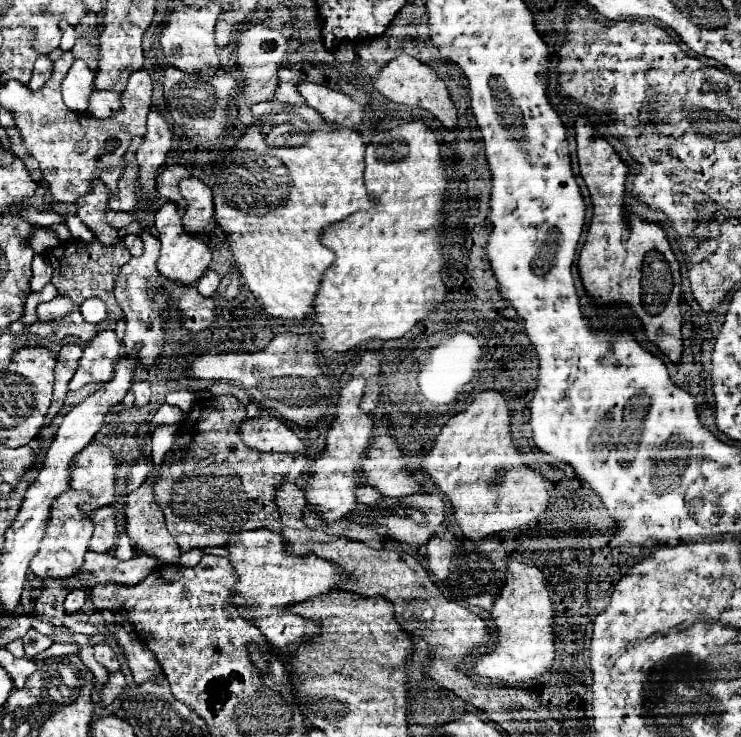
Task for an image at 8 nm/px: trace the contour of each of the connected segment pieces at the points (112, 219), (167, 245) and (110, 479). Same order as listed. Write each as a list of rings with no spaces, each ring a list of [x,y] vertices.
[[[107,211],[107,221],[111,227],[115,229],[121,229],[121,227],[127,227],[131,221],[135,221],[133,213],[121,213],[121,211]]]
[[[165,203],[157,215],[155,215],[155,229],[159,235],[159,243],[161,243],[161,257],[157,259],[157,269],[163,277],[167,277],[169,281],[175,281],[179,285],[195,285],[197,279],[207,271],[209,263],[211,263],[211,251],[207,249],[207,245],[193,237],[187,235],[181,227],[181,213],[179,207],[173,203]]]
[[[93,441],[71,461],[71,489],[89,495],[89,501],[81,505],[81,511],[91,513],[97,507],[105,507],[115,497],[115,467],[117,461],[109,447]]]

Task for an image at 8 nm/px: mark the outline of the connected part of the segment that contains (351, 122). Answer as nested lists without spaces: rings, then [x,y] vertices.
[[[307,81],[299,83],[297,91],[305,99],[305,103],[313,107],[327,123],[333,123],[333,125],[337,123],[339,127],[355,129],[363,121],[365,109],[339,91],[327,89],[317,83],[307,83]]]

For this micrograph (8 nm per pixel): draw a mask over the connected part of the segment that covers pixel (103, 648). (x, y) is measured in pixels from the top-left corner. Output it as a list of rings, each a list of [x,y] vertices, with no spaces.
[[[97,643],[95,645],[95,659],[107,669],[107,671],[119,671],[119,663],[117,657],[113,653],[113,649],[105,643]]]

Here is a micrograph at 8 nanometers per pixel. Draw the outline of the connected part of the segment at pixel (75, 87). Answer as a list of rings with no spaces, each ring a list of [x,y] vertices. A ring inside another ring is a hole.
[[[76,59],[73,64],[75,65],[69,69],[67,77],[63,79],[62,97],[67,109],[77,113],[85,113],[87,103],[89,103],[89,95],[93,91],[95,71],[91,71],[81,59]]]

